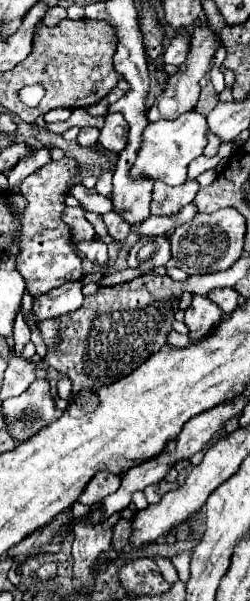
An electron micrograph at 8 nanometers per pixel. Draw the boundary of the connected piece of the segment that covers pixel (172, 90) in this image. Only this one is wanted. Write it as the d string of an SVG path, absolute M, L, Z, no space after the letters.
M199 24L199 26L195 28L195 32L193 32L189 58L185 58L185 62L179 66L179 70L177 70L173 76L169 76L169 80L167 80L163 92L155 98L153 106L151 106L149 112L147 112L147 118L149 118L151 122L155 122L155 120L175 120L175 118L179 118L183 112L189 112L189 110L195 108L195 104L197 104L197 100L199 100L199 90L201 90L199 80L207 74L215 48L217 48L217 36L209 30L207 24Z

